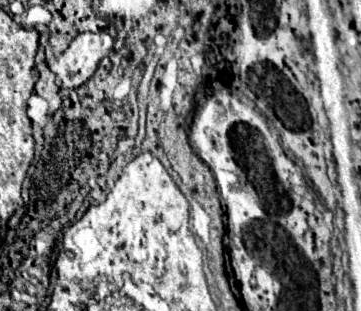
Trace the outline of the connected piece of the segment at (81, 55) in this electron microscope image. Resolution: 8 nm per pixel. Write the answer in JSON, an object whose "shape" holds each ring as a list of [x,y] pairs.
{"shape":[[[83,32],[55,60],[51,70],[59,76],[61,88],[77,88],[85,84],[97,70],[103,56],[113,48],[113,38],[107,32]]]}

